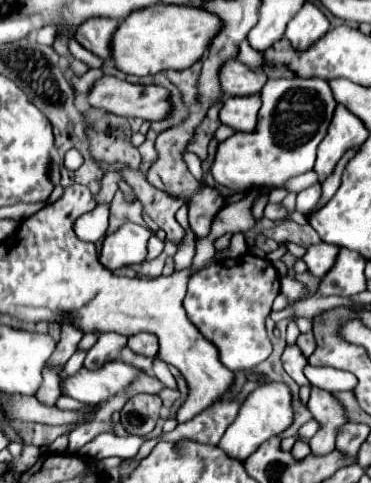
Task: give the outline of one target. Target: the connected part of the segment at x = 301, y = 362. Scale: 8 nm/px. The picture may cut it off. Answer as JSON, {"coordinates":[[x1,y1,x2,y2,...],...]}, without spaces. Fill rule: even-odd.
{"coordinates":[[294,345,294,347,286,347,284,355,282,355,282,365,284,365,284,371,302,387,302,385,310,385,310,381,304,377,302,369,306,365,306,357,302,355,302,351]]}

